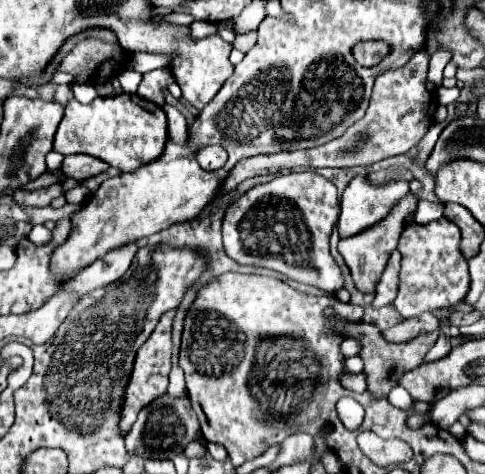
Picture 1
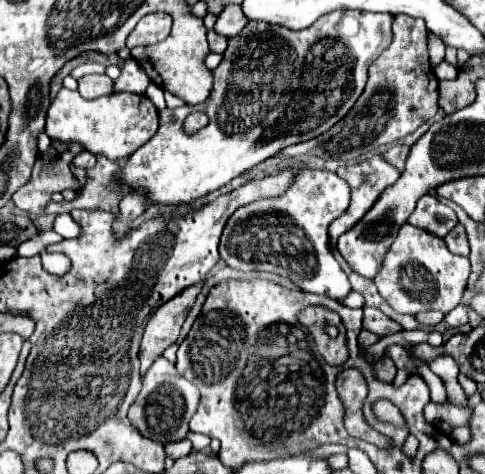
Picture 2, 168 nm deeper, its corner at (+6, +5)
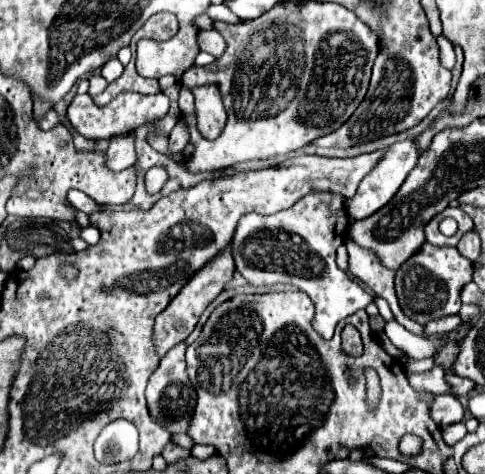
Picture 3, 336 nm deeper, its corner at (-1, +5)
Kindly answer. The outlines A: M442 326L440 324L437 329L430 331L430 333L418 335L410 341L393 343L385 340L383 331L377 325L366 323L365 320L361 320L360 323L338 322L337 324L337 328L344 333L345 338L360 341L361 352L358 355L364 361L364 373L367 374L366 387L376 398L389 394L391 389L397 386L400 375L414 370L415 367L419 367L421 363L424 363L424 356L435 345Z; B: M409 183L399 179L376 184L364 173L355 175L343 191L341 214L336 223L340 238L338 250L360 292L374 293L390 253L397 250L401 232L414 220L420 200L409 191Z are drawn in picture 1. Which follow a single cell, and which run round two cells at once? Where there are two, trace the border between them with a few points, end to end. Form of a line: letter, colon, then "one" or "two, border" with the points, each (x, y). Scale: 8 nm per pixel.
A: one
B: two, border (409, 192), (379, 222), (361, 230), (357, 234), (340, 239)

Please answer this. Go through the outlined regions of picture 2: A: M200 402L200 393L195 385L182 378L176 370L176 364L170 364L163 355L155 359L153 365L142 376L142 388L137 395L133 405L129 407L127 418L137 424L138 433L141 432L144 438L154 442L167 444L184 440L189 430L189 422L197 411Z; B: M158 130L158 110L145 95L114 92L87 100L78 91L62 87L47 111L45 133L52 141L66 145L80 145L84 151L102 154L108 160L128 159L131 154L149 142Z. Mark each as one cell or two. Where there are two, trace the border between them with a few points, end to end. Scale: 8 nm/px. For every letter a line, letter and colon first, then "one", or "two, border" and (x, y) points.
A: one
B: one

